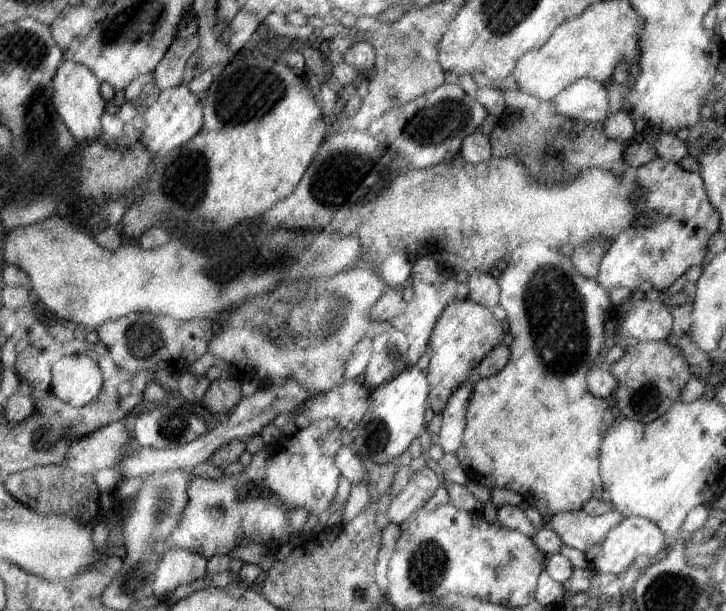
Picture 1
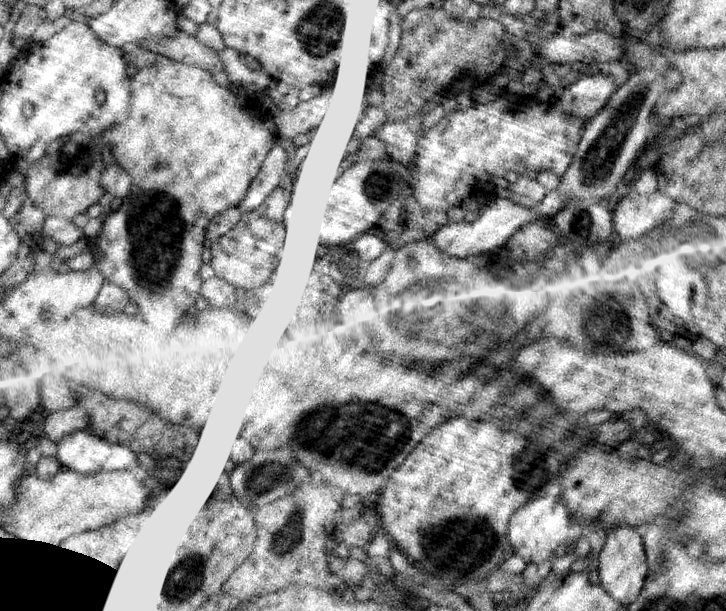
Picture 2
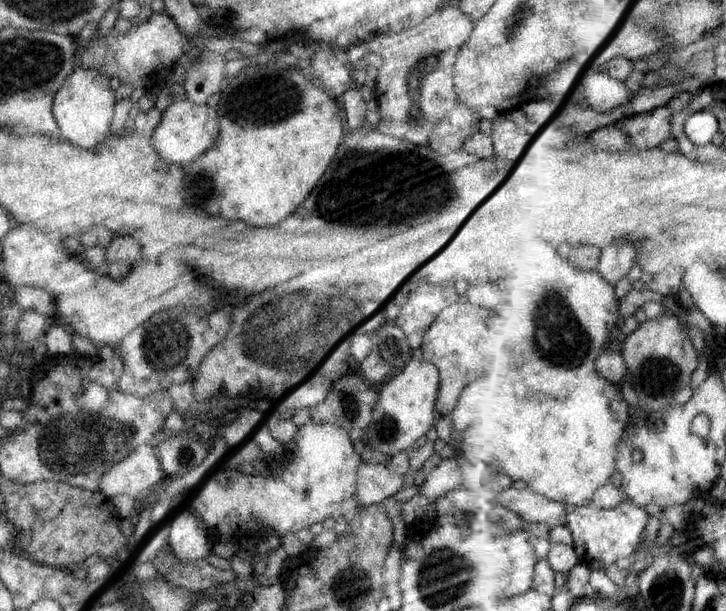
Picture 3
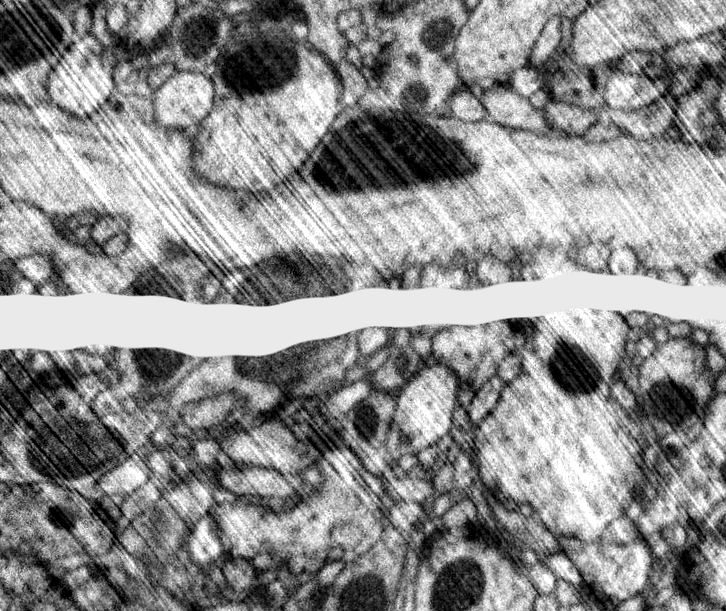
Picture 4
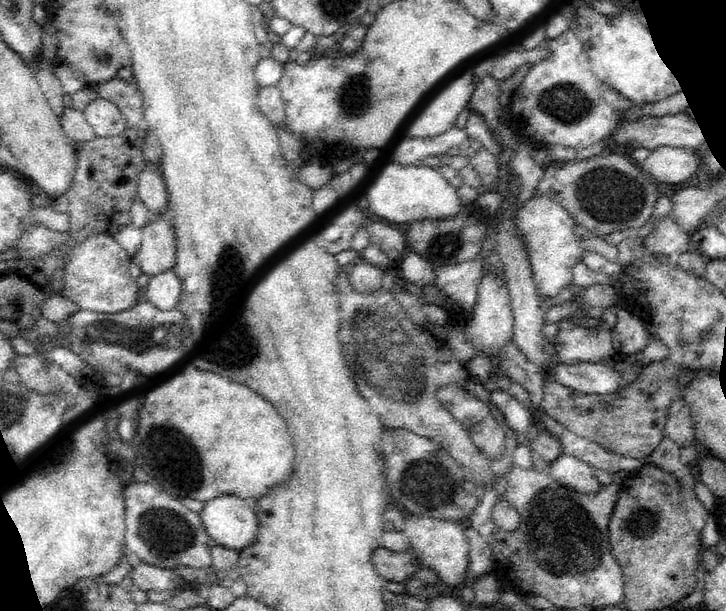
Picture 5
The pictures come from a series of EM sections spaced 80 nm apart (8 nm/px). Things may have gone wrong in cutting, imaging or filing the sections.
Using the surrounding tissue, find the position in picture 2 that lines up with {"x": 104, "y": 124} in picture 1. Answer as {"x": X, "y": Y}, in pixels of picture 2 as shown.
{"x": 605, "y": 536}

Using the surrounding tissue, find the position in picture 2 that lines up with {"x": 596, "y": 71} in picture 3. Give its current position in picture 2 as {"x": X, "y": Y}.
{"x": 66, "y": 464}

